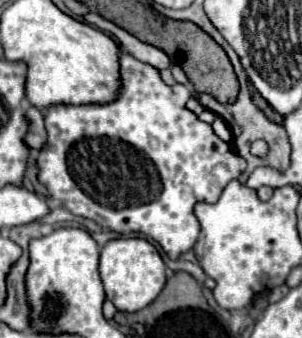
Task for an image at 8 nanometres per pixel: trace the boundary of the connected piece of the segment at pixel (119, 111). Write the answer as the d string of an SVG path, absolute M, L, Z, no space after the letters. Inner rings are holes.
M121 54L121 78L123 78L123 92L121 92L121 98L117 102L111 102L111 104L105 104L105 106L97 106L97 104L87 104L87 106L65 106L65 104L59 104L59 106L51 106L47 108L45 112L45 128L47 128L47 134L49 134L49 140L47 140L47 146L41 150L41 156L39 156L39 180L41 184L49 190L51 198L59 204L63 204L67 210L71 210L73 214L77 216L83 216L83 218L89 218L93 222L97 222L103 230L111 230L111 232L117 232L117 234L143 234L147 238L153 238L155 242L159 242L159 246L163 248L163 252L171 258L171 260L177 260L181 254L189 252L199 236L199 222L193 214L193 206L195 202L199 200L205 200L205 202L215 202L219 196L221 196L221 190L233 180L233 178L239 178L241 172L247 168L247 162L245 158L241 158L227 142L223 142L211 128L211 124L205 124L201 122L189 108L187 108L187 100L191 96L189 88L183 86L183 84L175 84L175 86L167 86L161 76L159 76L159 70L153 68L151 64L145 64L129 54Z

